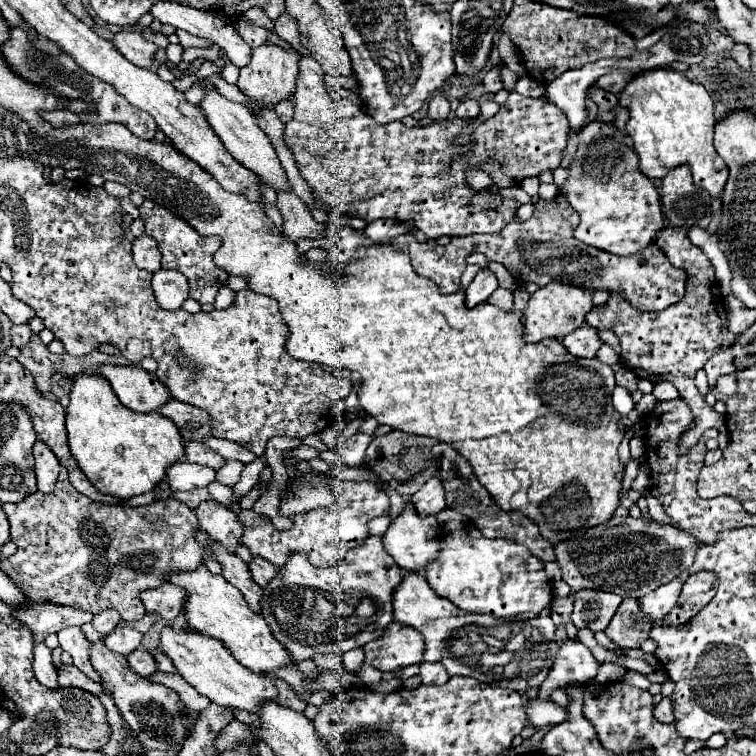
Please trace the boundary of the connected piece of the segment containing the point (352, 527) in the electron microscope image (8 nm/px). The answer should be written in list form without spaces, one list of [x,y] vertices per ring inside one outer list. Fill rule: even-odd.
[[[324,476],[326,484],[330,486],[332,494],[336,496],[332,506],[326,508],[314,508],[304,514],[294,514],[292,528],[290,530],[278,530],[272,522],[268,522],[264,516],[256,514],[254,510],[240,510],[236,516],[244,524],[244,534],[240,542],[250,550],[250,554],[256,558],[264,558],[272,562],[274,566],[282,568],[284,560],[288,560],[290,554],[304,552],[308,554],[308,560],[312,566],[318,568],[330,568],[336,566],[350,548],[356,548],[362,544],[370,532],[368,522],[376,516],[388,514],[390,510],[390,498],[388,494],[374,482],[348,482],[334,476]]]

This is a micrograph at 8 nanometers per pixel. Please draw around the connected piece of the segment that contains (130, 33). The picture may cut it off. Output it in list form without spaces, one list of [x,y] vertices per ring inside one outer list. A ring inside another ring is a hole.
[[[144,14],[132,30],[120,30],[114,38],[114,46],[136,66],[152,70],[154,66],[154,54],[158,50],[158,46],[154,42],[148,42],[142,32],[152,24],[152,16]]]

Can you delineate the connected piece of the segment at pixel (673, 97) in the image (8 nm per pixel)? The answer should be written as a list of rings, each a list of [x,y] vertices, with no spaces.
[[[652,68],[646,72],[636,74],[626,88],[618,94],[618,102],[622,108],[628,108],[628,122],[626,122],[626,134],[634,140],[634,150],[640,156],[640,170],[648,178],[664,178],[672,168],[688,164],[692,168],[694,184],[710,192],[710,196],[718,196],[728,180],[728,168],[726,162],[718,156],[712,140],[714,140],[714,126],[716,126],[716,116],[714,116],[714,100],[710,98],[708,90],[702,84],[696,84],[688,80],[684,74],[672,70],[672,68]]]

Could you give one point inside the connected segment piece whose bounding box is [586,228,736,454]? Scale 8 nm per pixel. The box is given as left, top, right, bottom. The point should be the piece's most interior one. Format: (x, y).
(674, 344)

